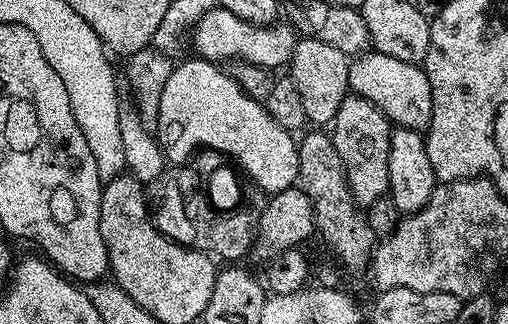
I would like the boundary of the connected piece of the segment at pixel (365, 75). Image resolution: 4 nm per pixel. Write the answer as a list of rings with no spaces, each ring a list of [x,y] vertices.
[[[366,51],[351,60],[350,80],[354,83],[370,81],[370,100],[395,126],[419,131],[429,129],[432,119],[432,87],[422,65],[404,63],[404,59],[392,59],[392,55],[377,51]]]

